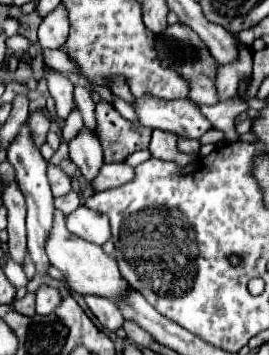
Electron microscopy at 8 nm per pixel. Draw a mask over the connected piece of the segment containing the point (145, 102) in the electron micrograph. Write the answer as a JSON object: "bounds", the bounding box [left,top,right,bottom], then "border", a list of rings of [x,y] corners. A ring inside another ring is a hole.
{"bounds":[134,93,212,139],"border":[[[146,93],[134,99],[134,111],[142,125],[152,129],[172,131],[178,137],[200,139],[206,131],[212,129],[210,121],[200,113],[200,109],[190,99],[166,101]]]}

